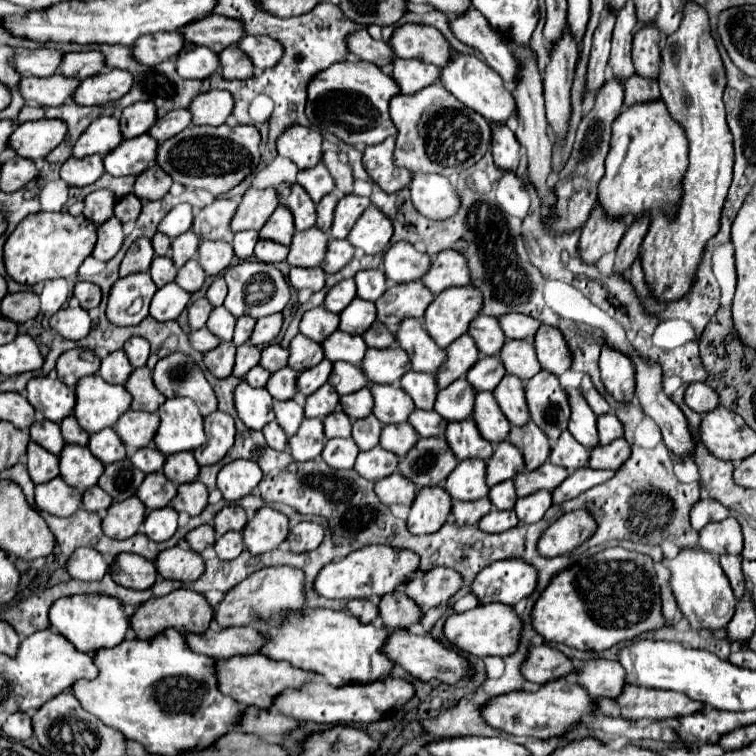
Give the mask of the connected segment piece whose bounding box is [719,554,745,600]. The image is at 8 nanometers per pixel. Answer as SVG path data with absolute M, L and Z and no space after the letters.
M723 554L719 556L719 564L723 568L723 572L727 574L733 594L739 600L745 594L745 578L741 572L741 556L731 556L731 554Z

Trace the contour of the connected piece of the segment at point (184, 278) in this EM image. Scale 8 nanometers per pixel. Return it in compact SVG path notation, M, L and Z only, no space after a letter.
M189 260L183 268L179 268L175 282L187 292L197 292L205 282L205 270L199 266L197 260Z

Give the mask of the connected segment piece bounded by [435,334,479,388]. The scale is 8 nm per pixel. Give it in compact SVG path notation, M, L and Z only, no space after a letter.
M461 336L457 338L449 348L447 348L447 360L435 374L439 388L447 388L451 382L457 378L465 376L467 370L479 360L479 350L477 344L471 336Z

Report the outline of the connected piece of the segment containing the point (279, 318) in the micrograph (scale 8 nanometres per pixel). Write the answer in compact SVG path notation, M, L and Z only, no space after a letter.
M271 314L271 316L259 318L249 342L259 348L265 348L279 336L281 326L283 326L283 314Z

